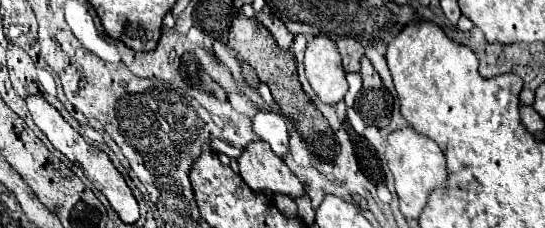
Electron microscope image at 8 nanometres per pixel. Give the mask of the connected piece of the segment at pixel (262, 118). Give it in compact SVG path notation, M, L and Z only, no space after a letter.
M257 112L253 116L253 132L265 140L277 156L285 156L289 152L289 132L285 120L275 112Z

